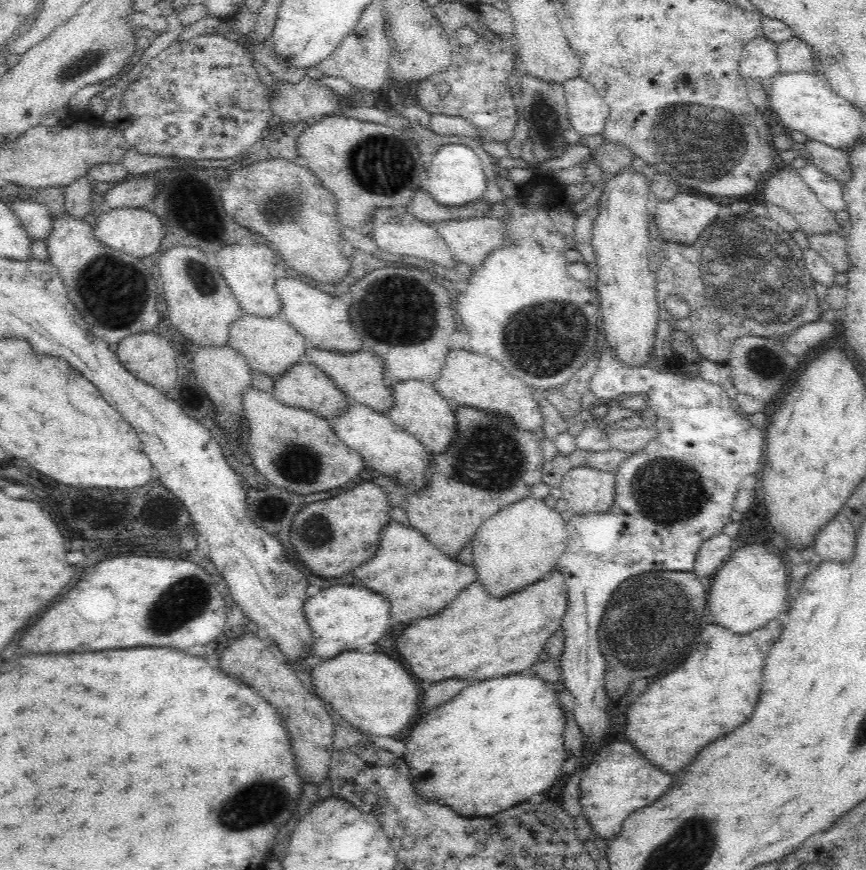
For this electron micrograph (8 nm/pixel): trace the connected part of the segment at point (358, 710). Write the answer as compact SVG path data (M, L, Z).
M358 650L344 651L309 668L312 690L323 700L331 713L354 728L374 736L398 738L406 732L418 710L418 686L410 672L386 654L364 654Z

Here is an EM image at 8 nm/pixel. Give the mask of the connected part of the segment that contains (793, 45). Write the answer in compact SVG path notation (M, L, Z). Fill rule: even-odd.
M798 38L786 40L786 42L778 43L777 59L779 72L818 72L819 64L817 64L815 56L812 54L811 48Z

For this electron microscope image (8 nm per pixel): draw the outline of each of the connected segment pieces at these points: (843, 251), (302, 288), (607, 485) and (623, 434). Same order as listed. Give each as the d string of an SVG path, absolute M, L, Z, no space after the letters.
M807 234L810 249L820 254L836 272L846 272L850 261L848 261L848 250L846 239L838 234Z
M282 278L275 282L275 288L282 299L281 317L304 336L308 345L320 350L346 354L364 349L362 341L352 330L348 318L348 306L342 304L342 300L330 298L326 296L326 292L306 286L302 280L296 278Z
M586 466L568 470L559 486L563 498L568 501L568 511L571 514L583 515L586 513L602 514L612 508L615 497L615 473L604 472Z
M646 423L644 426L633 429L619 429L608 430L607 441L610 449L617 448L622 452L632 452L636 454L643 446L648 444L658 434L657 426Z

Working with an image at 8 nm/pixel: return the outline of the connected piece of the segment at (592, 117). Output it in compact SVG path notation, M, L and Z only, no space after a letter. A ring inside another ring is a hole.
M579 76L561 84L567 102L568 120L581 136L601 134L609 115L609 106L596 92L593 84Z

